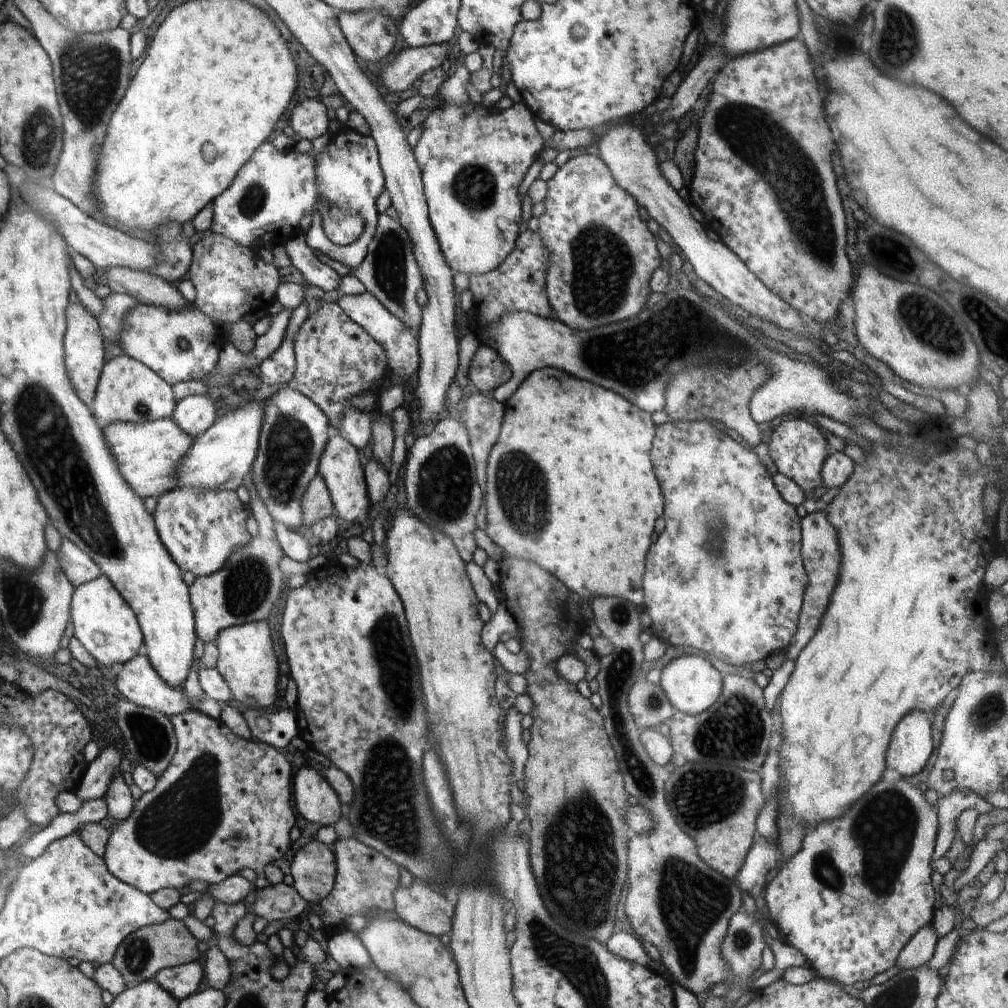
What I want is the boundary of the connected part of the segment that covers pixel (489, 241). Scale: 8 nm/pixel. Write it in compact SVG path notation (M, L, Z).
M444 100L436 108L425 112L421 123L422 136L415 145L414 153L420 168L430 224L442 256L454 273L486 274L508 258L518 240L522 222L518 194L520 183L545 147L534 125L534 116L523 101L500 111L472 101L455 104Z

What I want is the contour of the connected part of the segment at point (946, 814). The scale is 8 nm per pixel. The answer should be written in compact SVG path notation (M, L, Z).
M969 790L956 791L938 800L938 840L934 846L932 860L938 860L949 850L955 836L956 819L962 811L973 809L978 815L989 814L993 804Z

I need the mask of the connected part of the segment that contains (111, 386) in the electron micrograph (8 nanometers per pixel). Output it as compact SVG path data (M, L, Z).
M120 355L109 358L107 366L100 374L96 394L92 401L92 412L100 425L107 426L113 422L144 424L161 418L170 418L175 410L176 401L171 386L168 386L143 361Z

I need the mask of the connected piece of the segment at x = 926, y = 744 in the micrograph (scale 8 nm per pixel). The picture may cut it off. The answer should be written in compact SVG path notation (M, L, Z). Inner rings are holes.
M925 710L912 711L904 716L896 725L886 752L886 768L895 769L901 778L912 776L921 772L932 752L934 752L934 740L932 740L932 726Z

